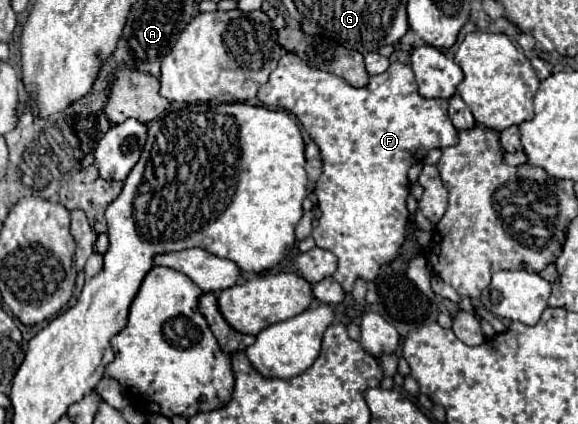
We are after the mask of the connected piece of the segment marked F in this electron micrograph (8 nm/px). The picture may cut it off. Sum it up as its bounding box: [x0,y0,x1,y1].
[257,53,457,293]

